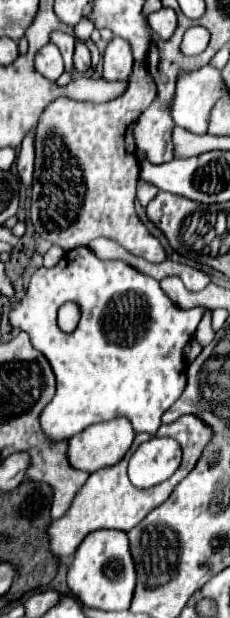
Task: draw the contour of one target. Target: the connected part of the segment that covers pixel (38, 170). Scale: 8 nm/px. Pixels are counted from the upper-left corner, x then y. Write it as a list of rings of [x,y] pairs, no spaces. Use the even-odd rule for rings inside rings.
[[[144,62],[134,66],[128,82],[128,90],[106,104],[58,98],[44,108],[34,128],[36,160],[30,220],[42,238],[60,246],[64,252],[104,236],[134,256],[148,262],[164,262],[166,254],[162,244],[146,230],[134,210],[136,180],[140,174],[134,126],[140,114],[152,104],[156,84]],[[38,222],[46,228],[44,234]]]

